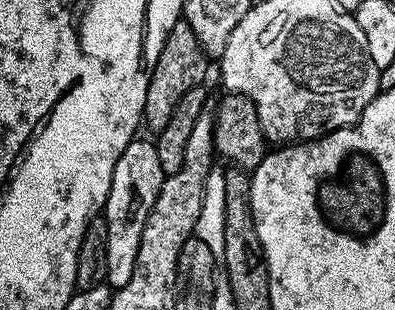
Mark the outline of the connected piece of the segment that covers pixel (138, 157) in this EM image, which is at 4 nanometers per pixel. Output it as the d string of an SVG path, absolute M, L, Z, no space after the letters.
M135 138L131 141L127 150L119 154L119 162L115 162L111 190L107 194L107 202L103 209L103 223L110 246L118 244L121 248L132 249L136 245L151 214L151 206L155 206L155 198L159 198L159 190L166 178L163 166L159 166L156 143L152 139L141 139Z

